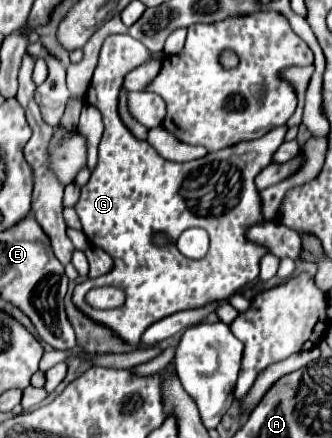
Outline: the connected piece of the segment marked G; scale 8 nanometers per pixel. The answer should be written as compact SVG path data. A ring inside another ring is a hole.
M129 34L109 36L101 48L87 102L101 110L105 134L99 142L97 168L79 198L79 210L83 214L77 212L87 240L113 258L113 268L99 278L87 278L77 284L73 302L87 316L109 326L131 344L137 344L145 330L157 320L179 310L225 300L259 276L259 262L267 252L245 236L251 224L261 224L261 220L265 220L261 212L263 202L253 180L271 164L287 132L287 126L279 126L257 140L237 142L185 164L161 158L147 140L139 140L127 130L117 110L125 76L149 60L161 62L163 54L153 56L153 52ZM187 228L205 228L209 232L211 244L205 258L185 258L173 244L165 248L151 244L153 232L165 232L169 240L175 242ZM101 286L123 290L125 304L113 310L89 306L85 300L87 292Z

